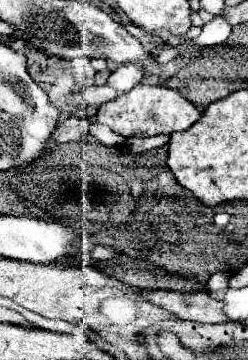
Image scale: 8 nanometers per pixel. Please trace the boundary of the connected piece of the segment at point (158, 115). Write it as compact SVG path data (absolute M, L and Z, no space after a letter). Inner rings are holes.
M138 84L124 96L102 104L96 118L100 124L110 126L116 134L130 138L130 136L156 136L188 130L201 115L202 112L192 102L188 102L178 90L166 86Z

